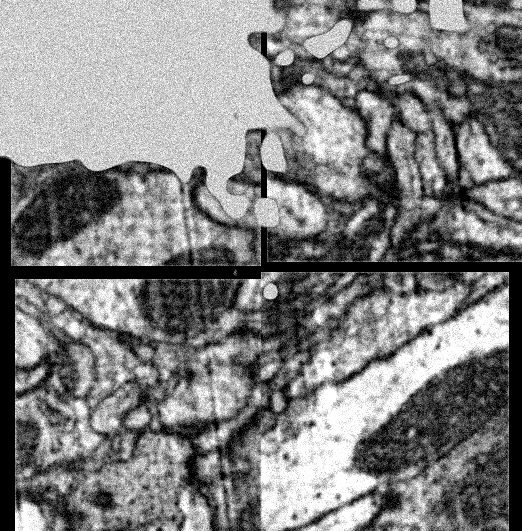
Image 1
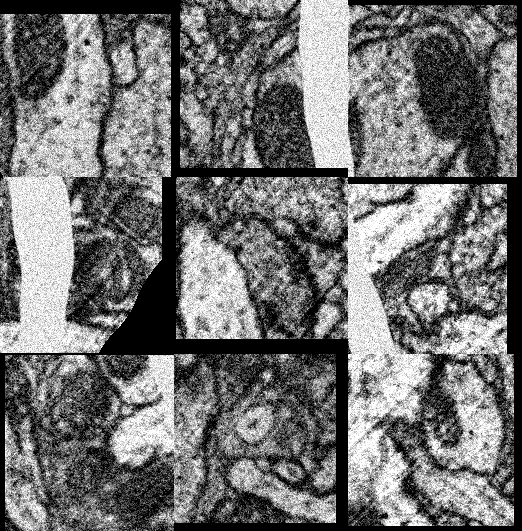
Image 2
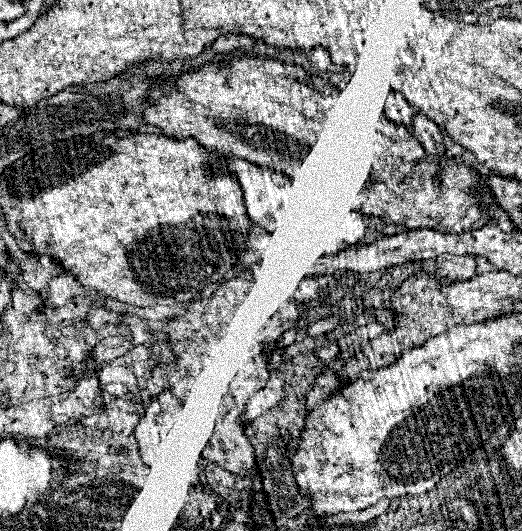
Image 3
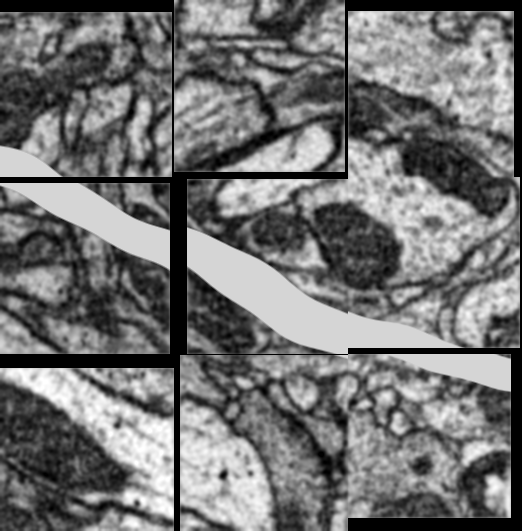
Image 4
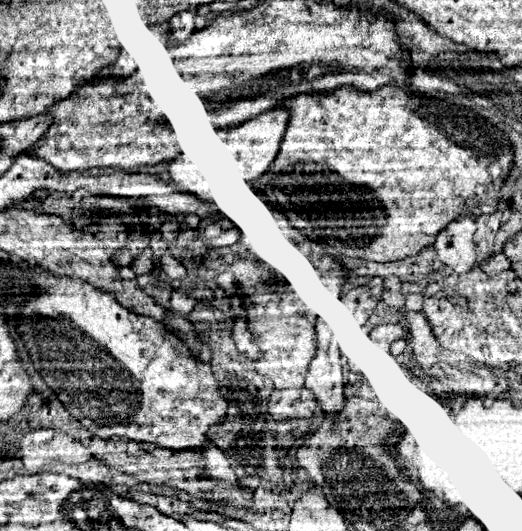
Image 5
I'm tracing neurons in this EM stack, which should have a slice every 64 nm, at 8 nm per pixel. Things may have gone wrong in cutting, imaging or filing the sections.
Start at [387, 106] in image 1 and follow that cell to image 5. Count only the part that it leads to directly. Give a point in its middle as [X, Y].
[181, 25]

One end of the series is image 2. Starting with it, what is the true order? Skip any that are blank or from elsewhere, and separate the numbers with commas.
2, 4, 1, 3, 5

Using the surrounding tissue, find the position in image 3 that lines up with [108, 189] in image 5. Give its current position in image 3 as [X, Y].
[425, 248]

